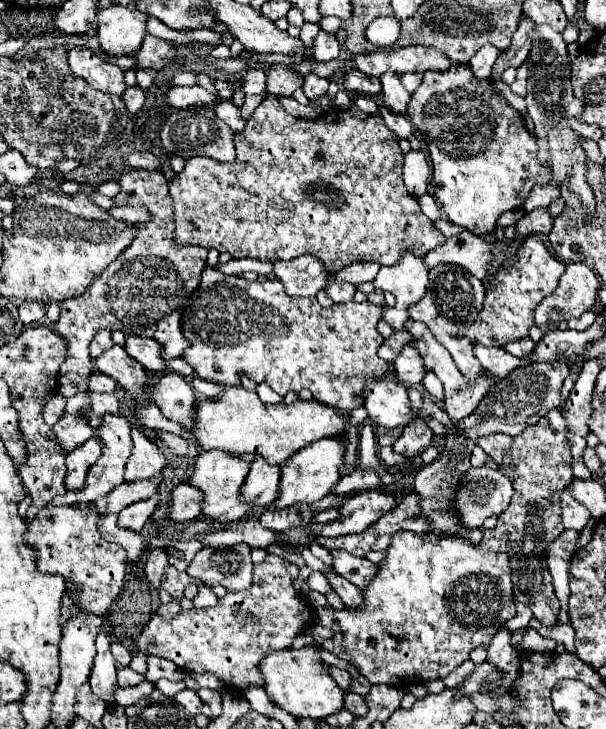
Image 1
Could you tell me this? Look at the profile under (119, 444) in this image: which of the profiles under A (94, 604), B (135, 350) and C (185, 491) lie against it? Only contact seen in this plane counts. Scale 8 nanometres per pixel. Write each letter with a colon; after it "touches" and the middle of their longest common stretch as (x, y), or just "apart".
A: touches (60, 505)
B: apart
C: apart

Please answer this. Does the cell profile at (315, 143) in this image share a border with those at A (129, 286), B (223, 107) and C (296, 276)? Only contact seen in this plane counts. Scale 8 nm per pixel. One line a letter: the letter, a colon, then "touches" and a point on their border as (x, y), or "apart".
A: touches (174, 226)
B: touches (243, 128)
C: touches (304, 255)

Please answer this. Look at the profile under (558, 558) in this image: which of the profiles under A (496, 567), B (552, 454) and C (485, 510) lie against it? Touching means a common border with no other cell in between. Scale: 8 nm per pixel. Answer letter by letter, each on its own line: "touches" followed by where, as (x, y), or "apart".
A: apart
B: touches (549, 570)
C: apart

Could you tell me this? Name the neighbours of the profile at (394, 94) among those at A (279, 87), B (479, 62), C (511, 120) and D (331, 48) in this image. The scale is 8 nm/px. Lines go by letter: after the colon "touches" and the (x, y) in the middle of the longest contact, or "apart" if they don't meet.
A: apart
B: apart
C: touches (407, 104)
D: apart

